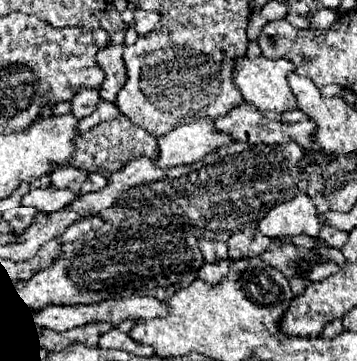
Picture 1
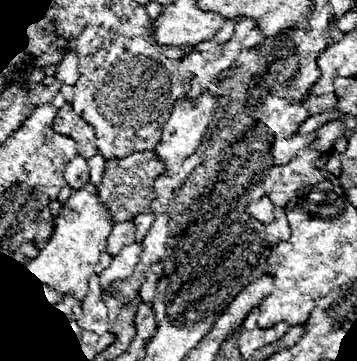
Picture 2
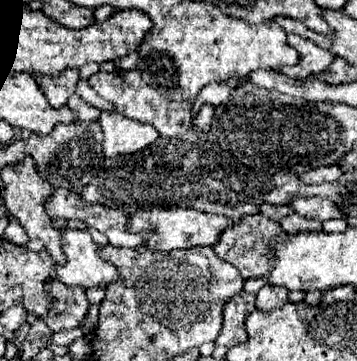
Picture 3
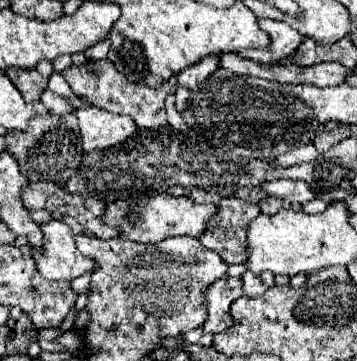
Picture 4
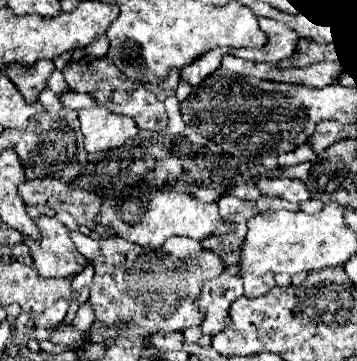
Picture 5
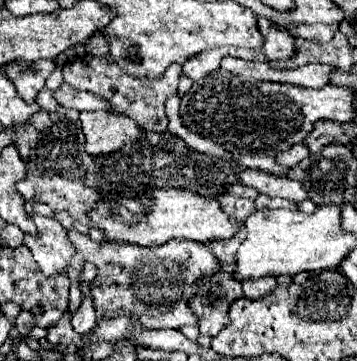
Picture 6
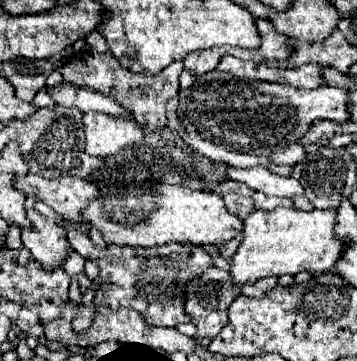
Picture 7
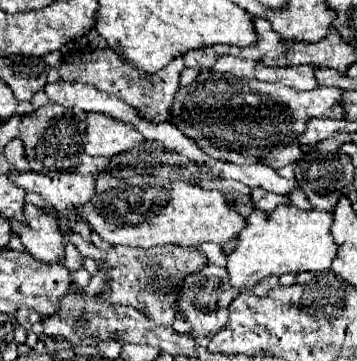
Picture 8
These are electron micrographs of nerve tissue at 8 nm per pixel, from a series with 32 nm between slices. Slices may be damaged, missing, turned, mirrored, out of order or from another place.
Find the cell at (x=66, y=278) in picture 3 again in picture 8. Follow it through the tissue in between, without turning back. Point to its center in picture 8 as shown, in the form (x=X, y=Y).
(x=41, y=234)

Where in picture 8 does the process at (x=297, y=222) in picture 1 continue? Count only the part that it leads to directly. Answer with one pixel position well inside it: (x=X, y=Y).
(x=106, y=137)

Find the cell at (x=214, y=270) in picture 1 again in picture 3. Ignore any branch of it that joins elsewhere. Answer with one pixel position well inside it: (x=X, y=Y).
(x=216, y=93)

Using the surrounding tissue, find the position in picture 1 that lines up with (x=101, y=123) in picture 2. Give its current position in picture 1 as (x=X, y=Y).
(x=136, y=81)

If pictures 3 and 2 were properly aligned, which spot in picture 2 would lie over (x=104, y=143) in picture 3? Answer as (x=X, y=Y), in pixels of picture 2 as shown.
(x=281, y=102)

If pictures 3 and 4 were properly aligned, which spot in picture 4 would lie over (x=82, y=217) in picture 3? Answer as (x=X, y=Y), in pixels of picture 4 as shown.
(x=63, y=212)

